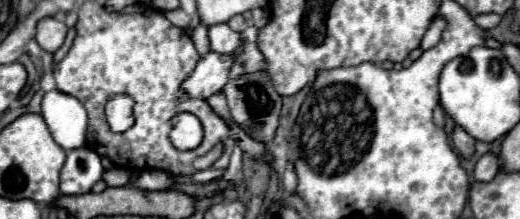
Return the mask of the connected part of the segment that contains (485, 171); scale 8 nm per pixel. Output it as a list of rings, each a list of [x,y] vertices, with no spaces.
[[[485,154],[485,156],[479,158],[473,176],[475,176],[477,182],[491,182],[497,172],[499,172],[499,160],[497,160],[497,156],[495,154]]]

